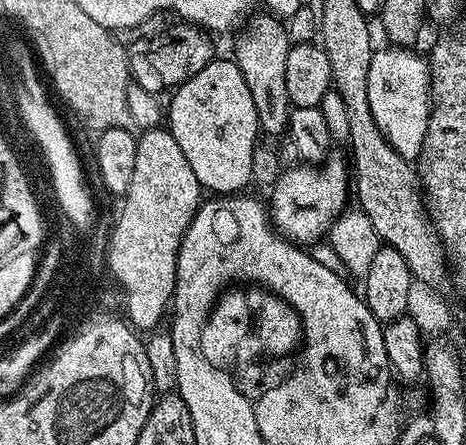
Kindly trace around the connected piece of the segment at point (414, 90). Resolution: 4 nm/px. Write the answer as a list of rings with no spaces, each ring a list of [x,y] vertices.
[[[384,45],[384,50],[376,49],[369,60],[369,104],[373,120],[381,132],[391,134],[389,144],[404,156],[418,156],[423,147],[427,121],[431,115],[431,68],[415,48]]]

